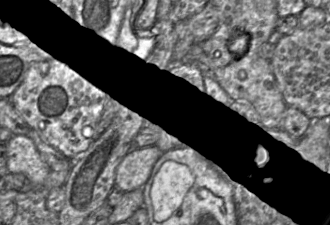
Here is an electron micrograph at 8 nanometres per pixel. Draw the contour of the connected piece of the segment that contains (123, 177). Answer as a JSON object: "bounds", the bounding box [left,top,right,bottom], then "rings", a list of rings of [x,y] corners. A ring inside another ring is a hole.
{"bounds":[115,144,162,192],"rings":[[[157,144],[133,147],[117,167],[115,185],[124,192],[143,189],[162,153]]]}

